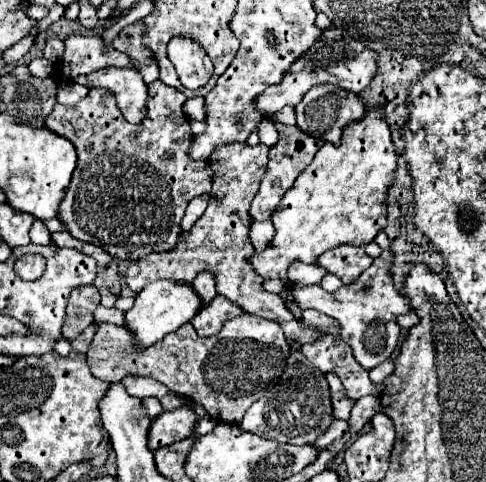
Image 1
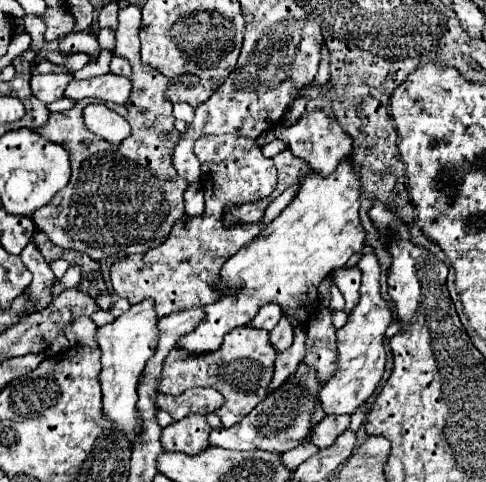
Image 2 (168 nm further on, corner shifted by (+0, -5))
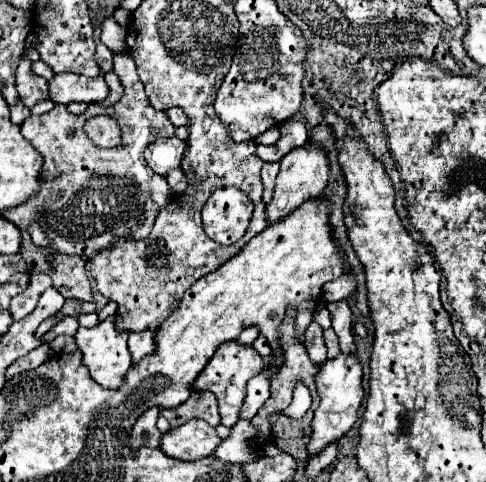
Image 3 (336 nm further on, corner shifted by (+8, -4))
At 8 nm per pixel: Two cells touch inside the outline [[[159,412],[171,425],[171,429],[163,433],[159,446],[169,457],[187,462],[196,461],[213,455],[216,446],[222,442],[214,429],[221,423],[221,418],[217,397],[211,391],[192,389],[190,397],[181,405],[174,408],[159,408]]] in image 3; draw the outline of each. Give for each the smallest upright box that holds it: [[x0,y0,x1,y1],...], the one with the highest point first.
[[159,390,221,428],[159,419,222,462]]

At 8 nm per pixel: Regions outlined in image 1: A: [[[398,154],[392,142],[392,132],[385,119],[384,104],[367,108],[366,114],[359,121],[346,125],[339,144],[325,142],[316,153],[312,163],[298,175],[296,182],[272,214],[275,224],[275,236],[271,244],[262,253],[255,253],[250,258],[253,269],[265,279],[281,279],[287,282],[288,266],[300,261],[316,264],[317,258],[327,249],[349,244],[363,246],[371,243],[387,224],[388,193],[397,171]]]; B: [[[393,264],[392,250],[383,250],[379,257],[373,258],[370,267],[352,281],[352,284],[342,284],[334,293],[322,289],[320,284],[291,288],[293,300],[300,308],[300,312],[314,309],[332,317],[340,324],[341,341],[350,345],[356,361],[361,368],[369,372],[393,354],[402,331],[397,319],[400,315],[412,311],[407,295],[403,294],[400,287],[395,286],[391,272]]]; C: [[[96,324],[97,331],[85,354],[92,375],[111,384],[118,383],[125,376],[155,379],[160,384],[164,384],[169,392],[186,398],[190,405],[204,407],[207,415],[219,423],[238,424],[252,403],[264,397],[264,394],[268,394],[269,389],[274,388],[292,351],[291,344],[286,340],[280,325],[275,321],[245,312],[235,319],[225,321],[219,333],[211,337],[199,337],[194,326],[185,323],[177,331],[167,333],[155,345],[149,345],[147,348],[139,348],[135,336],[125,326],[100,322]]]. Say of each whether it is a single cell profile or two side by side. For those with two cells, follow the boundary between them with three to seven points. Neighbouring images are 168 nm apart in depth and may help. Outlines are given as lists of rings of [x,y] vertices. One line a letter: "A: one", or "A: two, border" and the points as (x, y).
A: one
B: one
C: one

